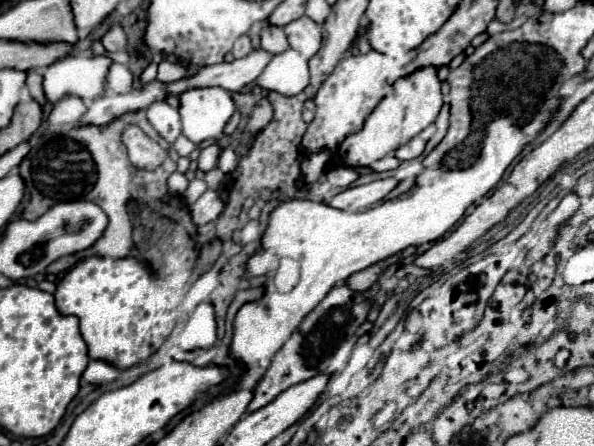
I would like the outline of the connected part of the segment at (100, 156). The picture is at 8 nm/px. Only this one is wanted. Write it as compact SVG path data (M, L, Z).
M140 110L136 114L124 114L102 128L76 126L68 132L62 132L54 140L42 144L36 152L32 152L20 166L20 174L26 180L26 188L32 196L22 214L26 220L36 220L38 216L42 216L50 206L54 206L54 200L70 200L74 196L102 206L102 210L110 218L106 232L92 248L56 260L52 268L48 268L50 274L62 274L88 256L110 256L120 260L132 254L132 224L126 206L132 198L130 184L138 176L138 168L134 168L128 160L128 152L122 144L122 132L128 124L134 124L134 116L146 116L146 112Z

